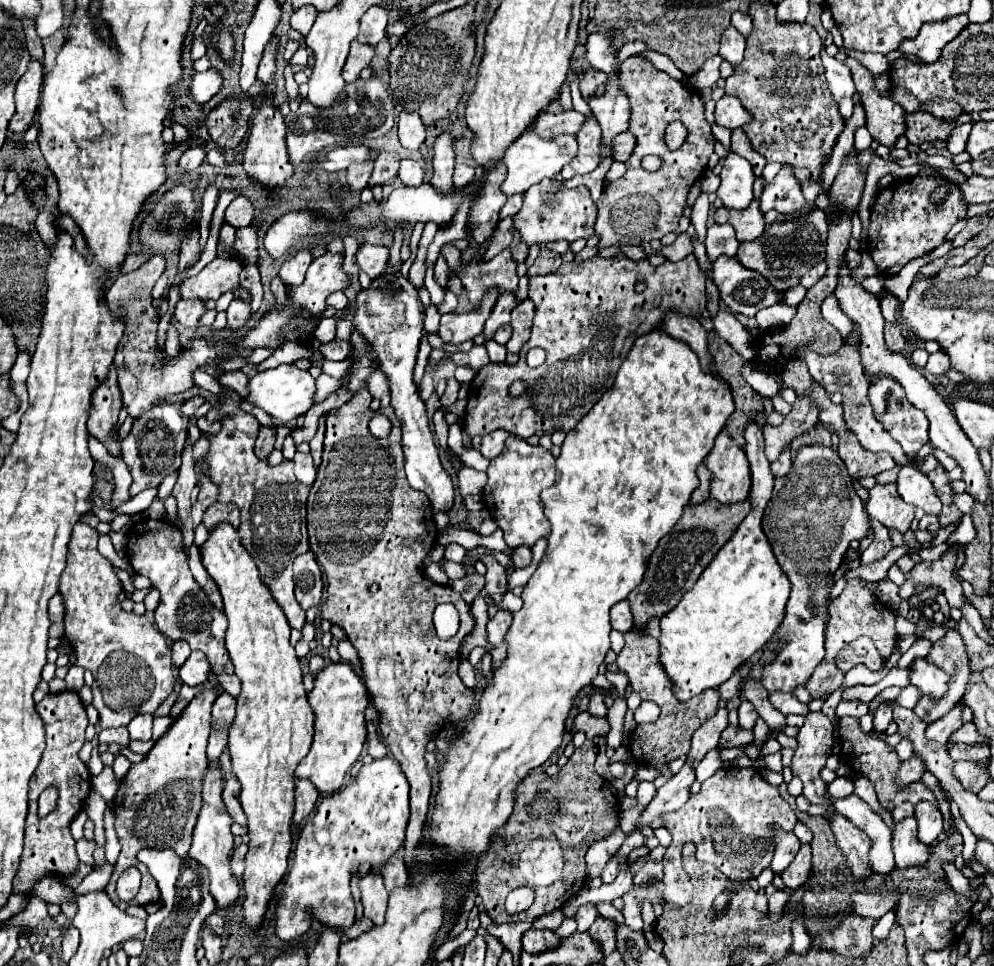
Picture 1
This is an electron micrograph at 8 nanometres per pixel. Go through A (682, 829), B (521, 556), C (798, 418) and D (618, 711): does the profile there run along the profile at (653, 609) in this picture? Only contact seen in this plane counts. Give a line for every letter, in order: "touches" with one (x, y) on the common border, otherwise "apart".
A: apart
B: apart
C: apart
D: apart

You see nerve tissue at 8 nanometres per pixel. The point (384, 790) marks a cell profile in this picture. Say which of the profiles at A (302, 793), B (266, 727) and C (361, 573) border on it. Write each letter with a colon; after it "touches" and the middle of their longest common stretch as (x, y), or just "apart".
A: touches (313, 810)
B: touches (288, 866)
C: touches (408, 796)

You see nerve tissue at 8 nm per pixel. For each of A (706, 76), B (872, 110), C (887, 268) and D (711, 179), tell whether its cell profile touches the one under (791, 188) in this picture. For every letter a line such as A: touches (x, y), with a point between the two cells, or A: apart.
A: apart
B: apart
C: apart
D: apart

